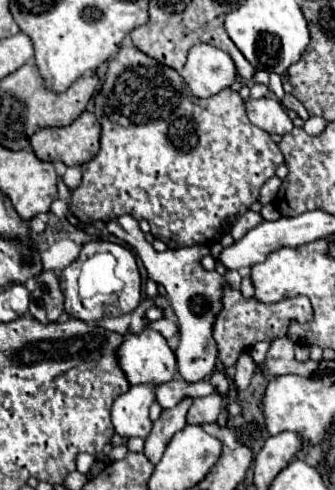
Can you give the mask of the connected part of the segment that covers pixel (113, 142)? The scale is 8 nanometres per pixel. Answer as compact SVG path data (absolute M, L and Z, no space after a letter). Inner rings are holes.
M121 46L119 56L115 60L111 60L109 68L111 70L107 70L105 82L103 82L103 86L97 94L97 100L95 100L95 116L101 122L101 148L99 148L99 154L91 162L83 164L81 186L77 190L73 190L73 196L71 196L71 214L77 220L85 222L85 224L93 224L95 220L109 222L111 218L117 218L117 216L123 216L123 214L129 214L137 220L147 220L151 224L151 234L157 240L165 242L171 250L179 250L179 248L185 248L185 246L207 244L217 234L229 232L231 230L231 218L241 216L249 210L249 206L259 198L261 186L275 174L277 166L283 162L283 154L281 154L279 146L271 140L271 136L265 130L261 130L261 128L257 128L249 122L247 112L245 112L245 100L239 96L239 92L233 92L231 88L225 88L219 94L215 94L211 98L205 98L205 100L195 98L187 90L185 82L181 80L181 76L173 68L153 60L151 56L143 54L141 50L137 50L133 46Z

